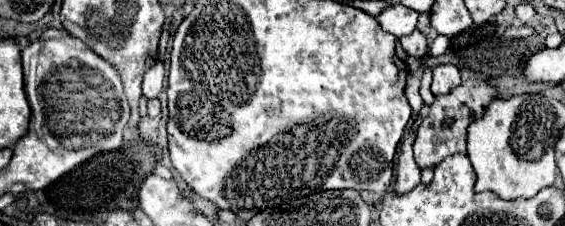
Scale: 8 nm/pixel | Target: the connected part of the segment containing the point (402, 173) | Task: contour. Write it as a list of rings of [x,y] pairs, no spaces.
[[[409,133],[405,137],[405,141],[401,143],[401,149],[399,149],[397,177],[393,183],[393,191],[397,189],[397,193],[407,193],[421,181],[421,169],[413,159],[413,147],[411,145],[413,145],[413,133]]]

